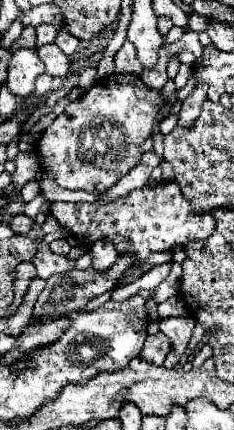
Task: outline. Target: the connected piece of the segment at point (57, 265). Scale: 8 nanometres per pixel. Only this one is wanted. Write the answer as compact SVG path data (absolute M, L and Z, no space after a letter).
M44 236L38 252L34 254L34 260L30 260L36 268L36 274L32 278L48 280L54 274L62 274L62 272L68 272L74 268L74 260L70 260L68 256L58 256L58 254L50 252L50 248L48 248L50 242L52 242L52 236Z

